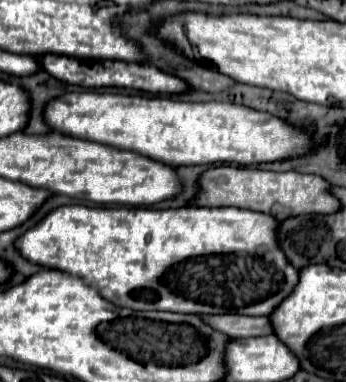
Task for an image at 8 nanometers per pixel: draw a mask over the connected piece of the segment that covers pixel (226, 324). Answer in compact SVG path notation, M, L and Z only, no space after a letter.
M201 316L205 324L217 328L217 332L225 332L231 338L247 338L247 336L267 336L271 334L271 326L267 316Z

